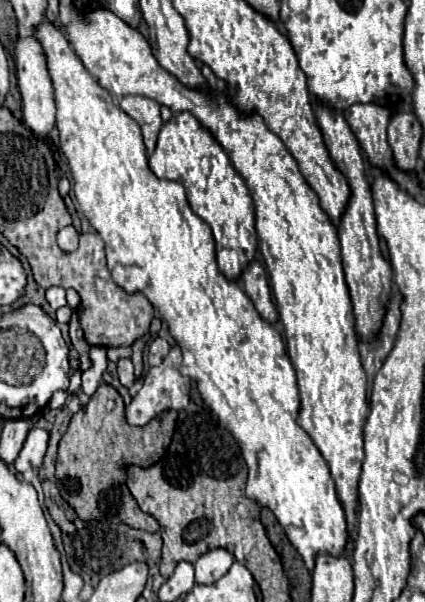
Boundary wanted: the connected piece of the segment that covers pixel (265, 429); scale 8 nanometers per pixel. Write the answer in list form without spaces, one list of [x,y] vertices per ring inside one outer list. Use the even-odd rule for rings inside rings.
[[[44,21],[36,27],[36,39],[44,47],[48,71],[56,91],[56,125],[60,131],[60,149],[64,151],[74,175],[74,195],[82,213],[106,243],[112,279],[128,293],[144,293],[168,324],[172,337],[184,355],[182,373],[195,381],[204,403],[212,409],[220,423],[230,429],[242,447],[242,457],[248,465],[246,497],[258,501],[276,515],[278,523],[284,527],[290,543],[302,555],[308,569],[314,567],[314,555],[318,551],[340,555],[348,541],[344,509],[336,497],[328,463],[308,433],[296,423],[300,409],[298,385],[280,333],[260,317],[242,287],[238,287],[236,281],[228,281],[218,271],[214,237],[208,223],[190,209],[180,183],[158,179],[148,169],[140,127],[118,105],[114,105],[112,95],[84,69],[64,33],[52,23]]]

